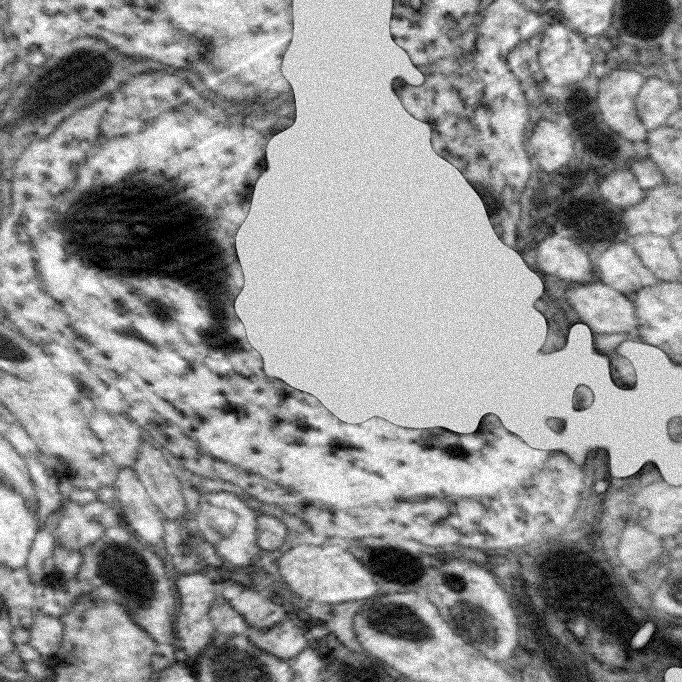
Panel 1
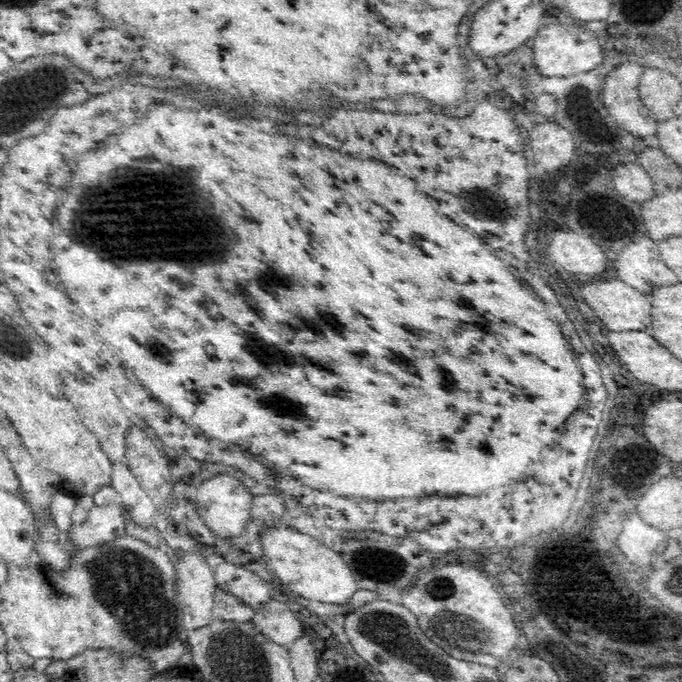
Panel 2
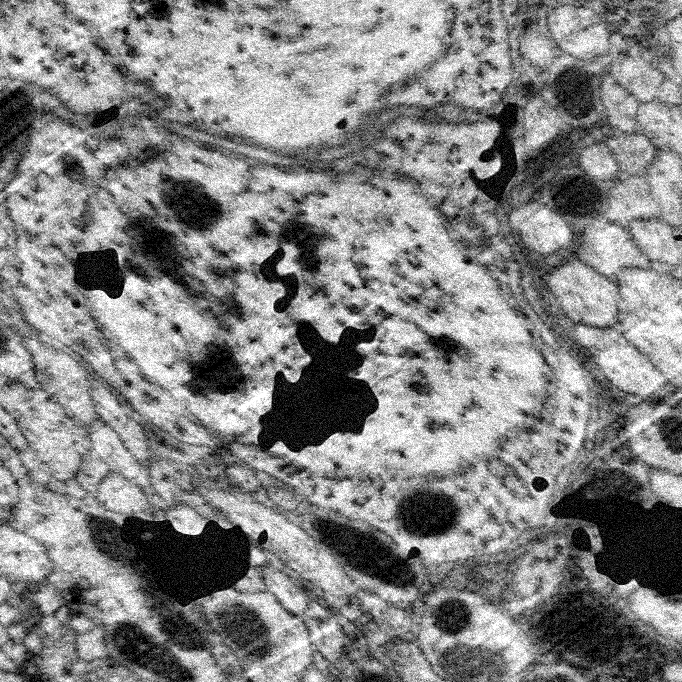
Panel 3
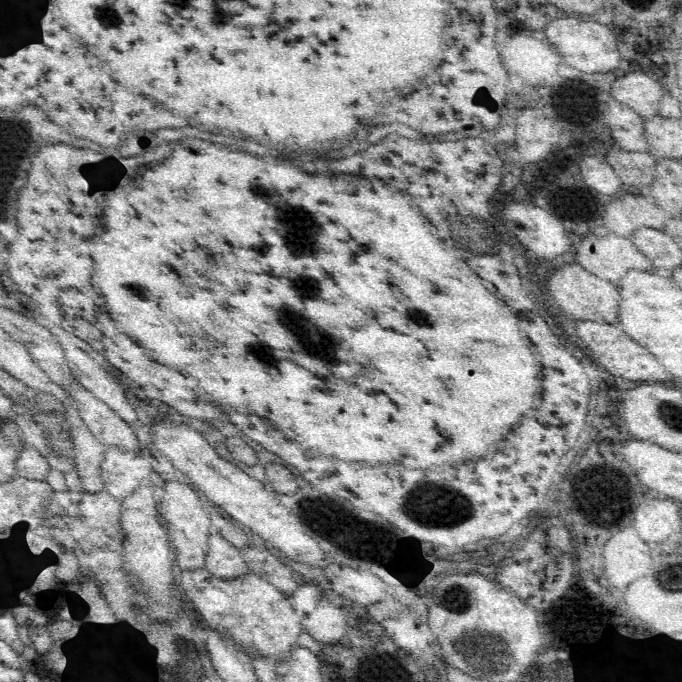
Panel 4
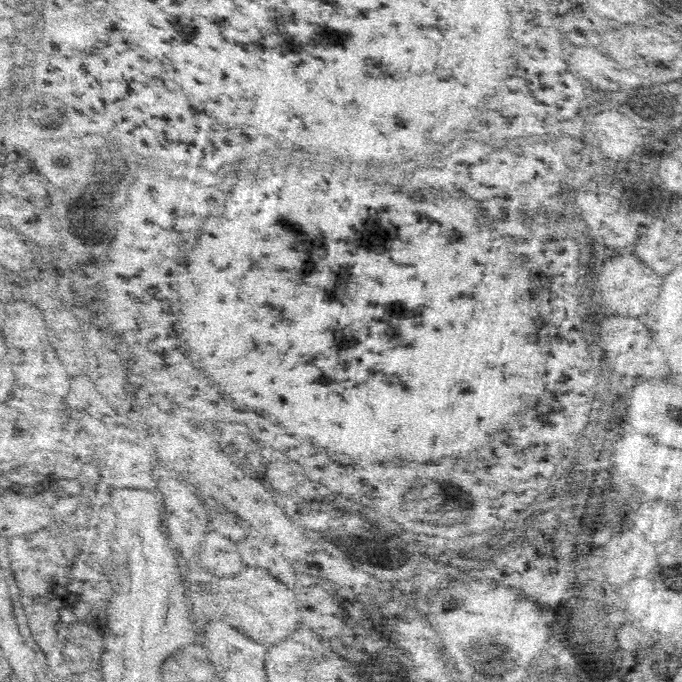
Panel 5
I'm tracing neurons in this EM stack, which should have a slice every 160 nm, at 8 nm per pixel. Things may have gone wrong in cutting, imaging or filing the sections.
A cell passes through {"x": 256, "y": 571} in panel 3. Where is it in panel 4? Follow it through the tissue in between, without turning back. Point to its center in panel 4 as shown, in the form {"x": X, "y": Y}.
{"x": 224, "y": 559}

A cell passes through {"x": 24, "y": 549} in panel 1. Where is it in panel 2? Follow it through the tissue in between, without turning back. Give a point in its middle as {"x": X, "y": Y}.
{"x": 7, "y": 523}

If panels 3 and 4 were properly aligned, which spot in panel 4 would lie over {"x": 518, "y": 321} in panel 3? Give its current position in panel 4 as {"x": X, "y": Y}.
{"x": 526, "y": 325}

